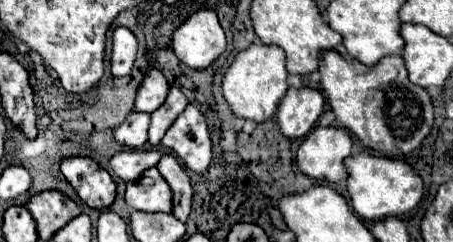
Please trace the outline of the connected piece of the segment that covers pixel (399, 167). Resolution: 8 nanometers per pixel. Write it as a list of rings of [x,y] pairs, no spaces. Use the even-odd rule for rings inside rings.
[[[358,153],[358,155],[346,157],[344,167],[348,171],[348,193],[352,199],[352,207],[366,221],[408,213],[410,209],[416,207],[416,203],[422,197],[422,191],[424,191],[422,179],[414,173],[414,169],[408,163],[400,159]]]

